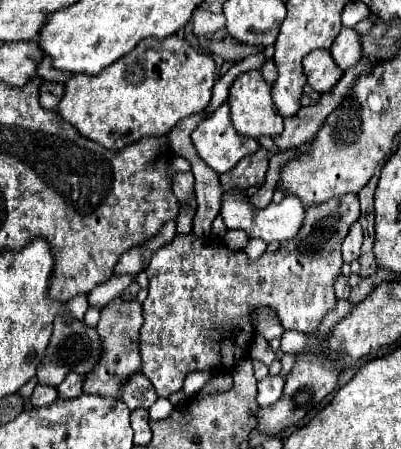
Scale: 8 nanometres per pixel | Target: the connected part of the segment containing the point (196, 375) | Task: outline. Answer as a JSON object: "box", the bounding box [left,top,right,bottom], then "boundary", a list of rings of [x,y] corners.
{"box":[183,372,213,398],"boundary":[[[193,372],[193,374],[189,374],[189,376],[185,378],[185,384],[183,384],[185,396],[191,398],[191,394],[197,394],[197,392],[203,388],[203,384],[205,384],[207,380],[211,380],[211,378],[213,378],[211,372]]]}

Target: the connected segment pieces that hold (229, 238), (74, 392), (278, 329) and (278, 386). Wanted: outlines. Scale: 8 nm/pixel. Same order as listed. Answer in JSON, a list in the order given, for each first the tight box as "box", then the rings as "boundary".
[{"box":[225,230,249,250],"boundary":[[[229,230],[225,234],[225,244],[231,246],[231,250],[243,250],[249,242],[249,236],[243,230]]]},{"box":[57,374,83,400],"boundary":[[[69,374],[69,376],[67,376],[67,380],[63,380],[63,384],[57,388],[59,398],[69,400],[69,398],[81,396],[81,394],[83,394],[81,384],[83,384],[83,376],[79,376],[79,374]]]},{"box":[255,310,283,340],"boundary":[[[259,310],[257,316],[255,316],[255,324],[257,324],[257,332],[261,336],[265,336],[267,340],[273,340],[273,338],[281,338],[283,336],[283,326],[277,318],[277,314],[273,310]]]},{"box":[257,376,285,408],"boundary":[[[267,376],[265,380],[261,380],[257,392],[259,408],[267,408],[269,404],[275,404],[283,392],[283,386],[285,386],[285,376]]]}]

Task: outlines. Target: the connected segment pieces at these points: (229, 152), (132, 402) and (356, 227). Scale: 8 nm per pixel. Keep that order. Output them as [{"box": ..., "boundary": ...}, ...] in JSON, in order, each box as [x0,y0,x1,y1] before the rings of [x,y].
[{"box":[191,102,257,174],"boundary":[[[225,102],[193,130],[191,140],[201,160],[217,174],[231,170],[241,158],[257,150],[257,142],[253,138],[235,132],[229,120],[229,106]]]},{"box":[123,374,157,410],"boundary":[[[135,374],[127,380],[127,384],[123,386],[123,400],[129,406],[129,410],[135,408],[151,408],[157,402],[157,392],[153,388],[153,384],[143,376],[143,374]]]},{"box":[343,222,363,262],"boundary":[[[355,222],[351,226],[351,232],[347,234],[347,238],[343,240],[343,260],[345,262],[353,262],[359,258],[359,252],[361,252],[361,244],[363,244],[363,230],[361,230],[361,224]]]}]

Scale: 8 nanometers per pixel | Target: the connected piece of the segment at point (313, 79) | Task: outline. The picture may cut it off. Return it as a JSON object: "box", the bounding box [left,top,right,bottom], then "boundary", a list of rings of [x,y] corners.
{"box":[303,50,343,94],"boundary":[[[313,50],[303,58],[307,84],[319,94],[329,92],[341,78],[343,70],[337,68],[329,50]]]}

